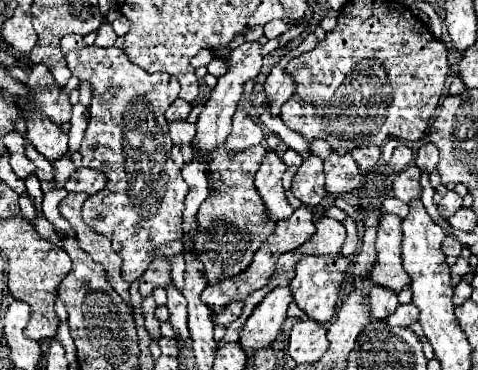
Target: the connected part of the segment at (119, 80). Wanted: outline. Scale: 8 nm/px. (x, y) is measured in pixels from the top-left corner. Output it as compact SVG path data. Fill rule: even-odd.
M82 47L72 49L66 53L68 67L72 75L76 75L80 81L90 81L94 87L92 105L90 105L90 125L86 129L84 141L80 145L82 153L82 165L90 169L98 169L108 177L108 185L102 193L92 195L84 201L82 207L82 219L86 225L90 225L96 233L108 237L112 241L114 251L122 257L122 275L126 281L136 281L138 275L142 275L148 269L148 263L152 261L150 253L154 247L170 243L174 239L182 239L182 213L184 213L184 197L188 193L188 185L180 175L180 167L172 161L170 149L172 141L166 133L166 117L164 111L178 99L180 83L176 77L168 73L146 73L144 69L136 67L122 49L110 47Z

